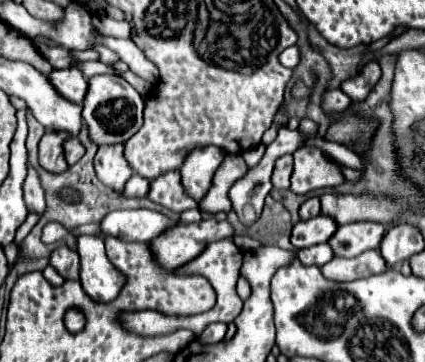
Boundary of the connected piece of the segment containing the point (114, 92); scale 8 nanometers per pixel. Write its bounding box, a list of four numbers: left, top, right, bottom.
[83,75,143,145]

